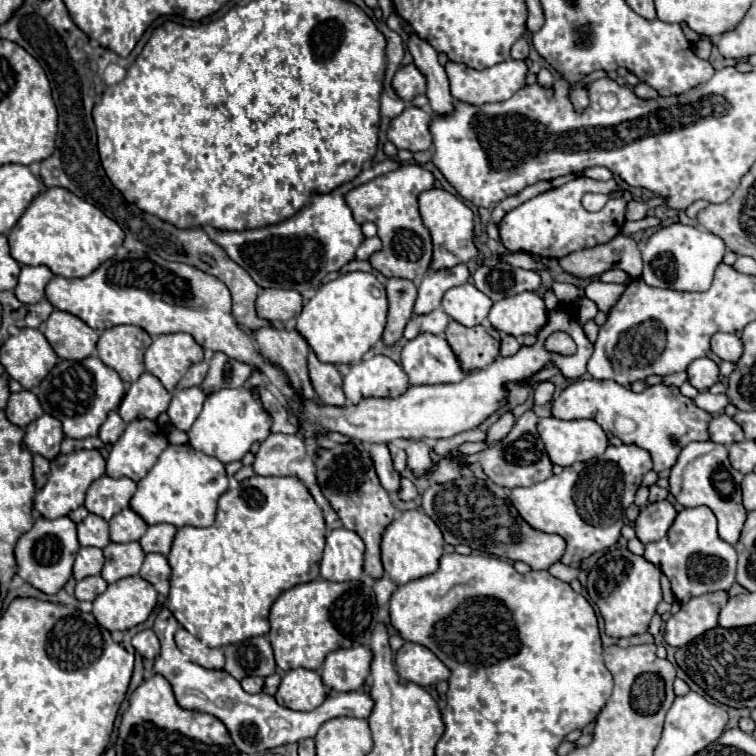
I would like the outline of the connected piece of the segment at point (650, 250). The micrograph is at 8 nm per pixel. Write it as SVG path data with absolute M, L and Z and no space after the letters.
M673 223L653 233L643 245L643 271L641 279L659 289L675 291L707 291L713 281L717 265L723 261L727 247L721 237L683 223Z

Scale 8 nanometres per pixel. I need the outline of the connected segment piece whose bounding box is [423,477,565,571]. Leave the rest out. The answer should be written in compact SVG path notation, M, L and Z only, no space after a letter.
M457 477L447 483L431 483L423 493L423 511L437 523L445 543L469 545L473 551L485 555L523 561L533 571L549 569L553 563L561 561L561 555L565 553L565 539L533 529L517 513L505 489L489 479Z

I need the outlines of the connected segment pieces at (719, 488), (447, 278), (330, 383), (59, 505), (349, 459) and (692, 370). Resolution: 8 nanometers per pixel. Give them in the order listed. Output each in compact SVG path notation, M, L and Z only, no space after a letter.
M713 441L689 443L681 451L677 463L671 469L669 491L683 507L707 505L717 517L719 537L723 541L727 541L729 545L735 545L741 535L741 527L743 527L745 515L747 515L747 509L741 503L741 481L743 481L743 473L739 473L737 469L731 467L725 445L719 445Z
M457 265L453 269L441 269L431 275L425 275L419 285L419 295L413 307L413 315L427 315L441 305L441 299L447 289L467 283L469 269L467 265Z
M309 353L309 377L317 397L327 405L345 405L345 393L341 387L341 375L335 365L321 363L315 353Z
M81 449L81 451L73 451L69 455L57 455L51 461L51 473L49 473L45 487L39 489L35 495L35 509L47 519L57 519L57 517L67 515L69 511L83 505L89 485L95 479L99 479L101 475L105 475L105 459L95 449L93 451Z
M349 441L343 445L335 445L331 449L321 447L313 455L315 463L315 477L317 485L321 487L321 493L329 499L331 507L343 521L343 527L355 531L363 543L365 543L365 573L369 573L373 579L383 577L383 565L381 565L381 537L385 527L395 519L397 509L391 503L391 495L381 487L373 461L369 457L369 447L363 441Z
M701 357L701 359L695 359L689 365L687 375L689 375L689 383L695 389L707 391L711 385L715 385L719 381L719 367L717 367L717 363L713 359Z

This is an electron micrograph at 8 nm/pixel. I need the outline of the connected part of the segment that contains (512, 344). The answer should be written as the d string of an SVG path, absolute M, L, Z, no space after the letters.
M503 335L501 337L501 355L507 357L507 355L515 355L519 351L521 343L513 337L513 335Z

